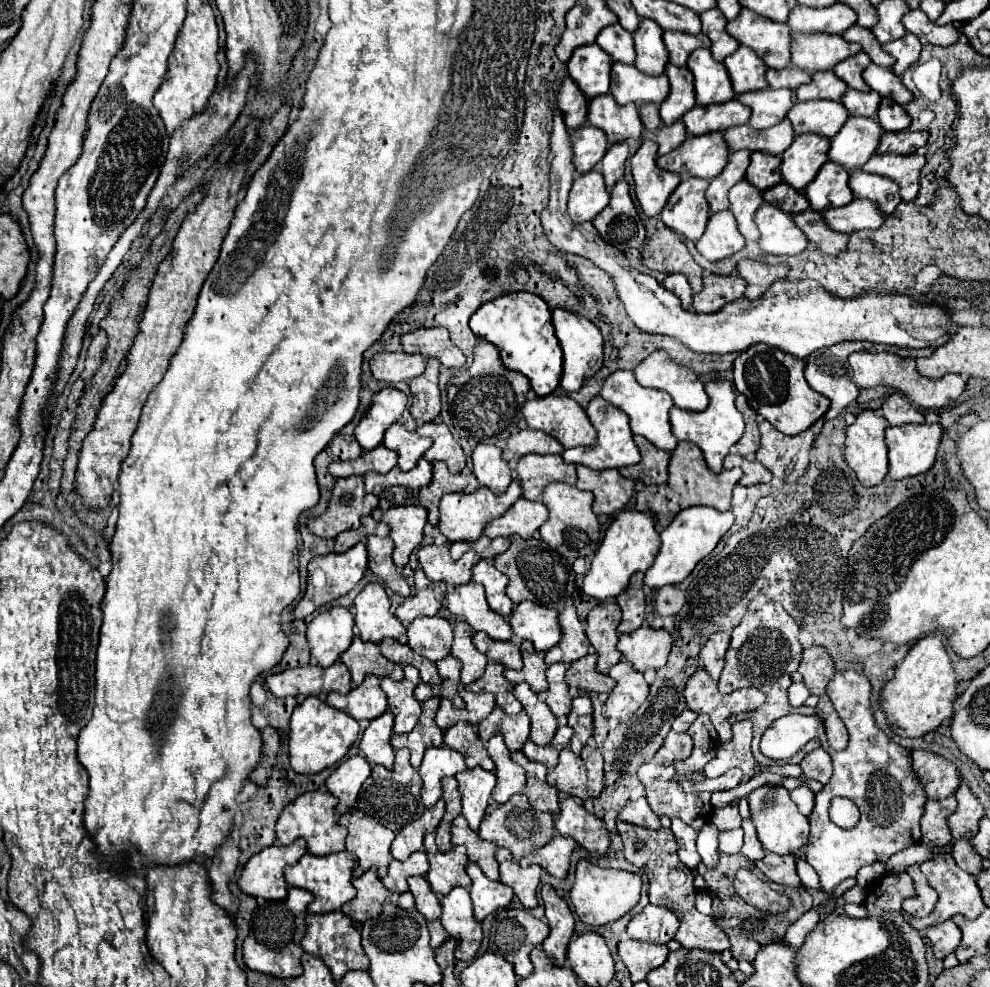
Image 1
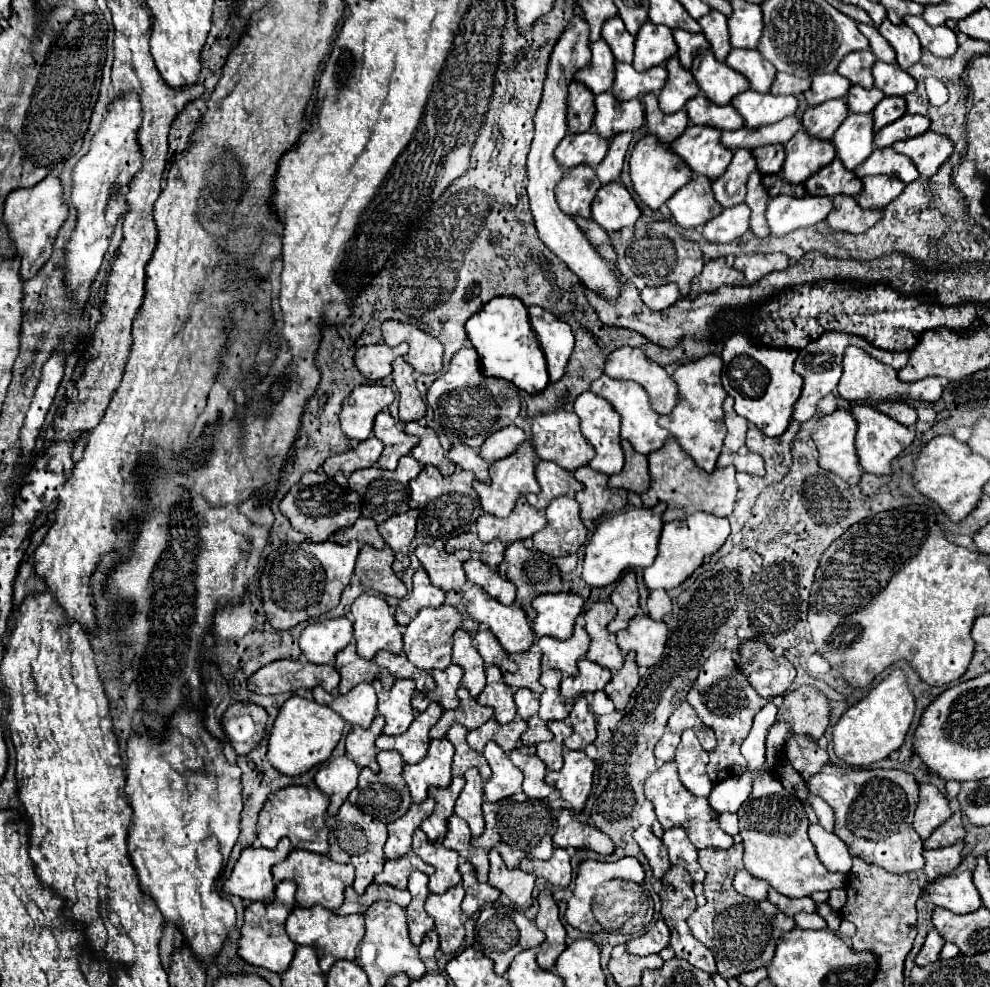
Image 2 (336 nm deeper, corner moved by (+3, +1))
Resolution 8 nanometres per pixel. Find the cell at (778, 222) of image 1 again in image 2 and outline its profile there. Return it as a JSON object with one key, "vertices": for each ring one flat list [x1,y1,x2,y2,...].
{"vertices":[[776,196,768,202,766,220,772,236,786,236,798,228,808,228,826,220,830,210,832,200,826,196]]}

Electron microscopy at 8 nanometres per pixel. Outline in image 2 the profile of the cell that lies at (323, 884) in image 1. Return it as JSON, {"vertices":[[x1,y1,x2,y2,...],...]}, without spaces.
{"vertices":[[292,850,284,862,280,862,278,866,272,868,272,874,278,882,294,880,298,884,296,902,302,908,320,904,328,910,338,910,344,902,346,886,350,886,354,882,354,866,352,864,338,864,324,854,316,854,316,852,308,852,308,850]]}

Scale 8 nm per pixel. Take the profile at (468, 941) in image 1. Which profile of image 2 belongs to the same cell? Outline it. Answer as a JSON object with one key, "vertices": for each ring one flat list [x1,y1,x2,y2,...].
{"vertices":[[462,884,446,890,444,894,430,894,426,900,426,912,436,922,440,950,444,954,456,954,464,944,464,922,460,910,462,900,464,900]]}

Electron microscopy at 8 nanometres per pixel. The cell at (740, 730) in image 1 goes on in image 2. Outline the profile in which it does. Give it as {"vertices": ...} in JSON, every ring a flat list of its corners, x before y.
{"vertices":[[716,650,708,656,686,700,694,706,700,720,708,728,712,728,718,736,718,746,716,750,710,752,710,762,708,762,710,780,720,782,744,774,746,760,740,754,740,744,744,742,744,738,752,728,752,718,764,708,764,704,768,704,768,700,758,696,756,690,746,680,742,680,742,674,736,670,734,654,730,650]]}

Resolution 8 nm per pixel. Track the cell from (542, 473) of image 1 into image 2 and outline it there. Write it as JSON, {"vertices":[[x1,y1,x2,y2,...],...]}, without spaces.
{"vertices":[[538,460,536,464,536,480,540,484,540,494,528,494,526,500,536,510,544,510,554,498,570,496,582,490,582,484,574,478,570,470,562,470,562,466,546,460]]}

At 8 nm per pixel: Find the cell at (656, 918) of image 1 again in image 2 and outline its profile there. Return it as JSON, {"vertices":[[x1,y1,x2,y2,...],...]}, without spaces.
{"vertices":[[658,920,646,934,640,938,634,938,626,944,626,950,630,954,638,956,648,956,648,954,658,954,662,948,666,948,670,942,670,930,664,924,664,920]]}

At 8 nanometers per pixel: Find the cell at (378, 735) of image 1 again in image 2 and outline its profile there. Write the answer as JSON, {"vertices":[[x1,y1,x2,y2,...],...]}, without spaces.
{"vertices":[[376,716,370,728,358,728,354,726,346,738,346,754,358,764,358,766,368,766,372,772,378,772,378,762,376,762,376,746,374,740,382,734,384,728,384,716]]}

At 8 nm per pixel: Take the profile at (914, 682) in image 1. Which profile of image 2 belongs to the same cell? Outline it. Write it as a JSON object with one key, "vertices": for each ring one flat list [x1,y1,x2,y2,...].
{"vertices":[[894,668,878,686,874,686,858,704,848,708,832,728,834,752,850,766,870,766,898,750,908,734,916,712,916,700,906,682,906,672]]}

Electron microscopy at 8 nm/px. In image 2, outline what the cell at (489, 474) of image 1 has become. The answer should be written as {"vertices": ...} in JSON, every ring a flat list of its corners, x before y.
{"vertices":[[460,444,460,446,454,446,454,448,448,452,448,456,450,456,450,460,452,460,454,464,458,464,460,468,474,472,476,480,490,484,488,462,482,460,482,456,480,456,474,448,470,448,470,446,466,446,466,444]]}

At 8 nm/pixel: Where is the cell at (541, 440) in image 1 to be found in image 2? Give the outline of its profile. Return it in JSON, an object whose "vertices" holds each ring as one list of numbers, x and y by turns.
{"vertices":[[508,426,508,428,502,428,498,432,494,432,480,448,480,456,492,464,494,460,500,460,500,458,506,458,510,456,520,444,526,442,526,432,518,426]]}

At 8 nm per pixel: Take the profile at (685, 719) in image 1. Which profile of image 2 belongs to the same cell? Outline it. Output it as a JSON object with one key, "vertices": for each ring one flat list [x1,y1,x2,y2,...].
{"vertices":[[666,730,664,736,662,736,662,738,658,740,658,744,656,744,656,750,654,750,658,762,664,764,664,762,674,760,674,752,676,752,678,744,680,744,680,734]]}

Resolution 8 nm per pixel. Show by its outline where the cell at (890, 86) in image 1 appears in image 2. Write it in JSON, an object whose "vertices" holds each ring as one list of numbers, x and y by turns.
{"vertices":[[876,62,872,68,874,86,880,88,886,96,906,96,916,90,916,80,904,72,898,64]]}

